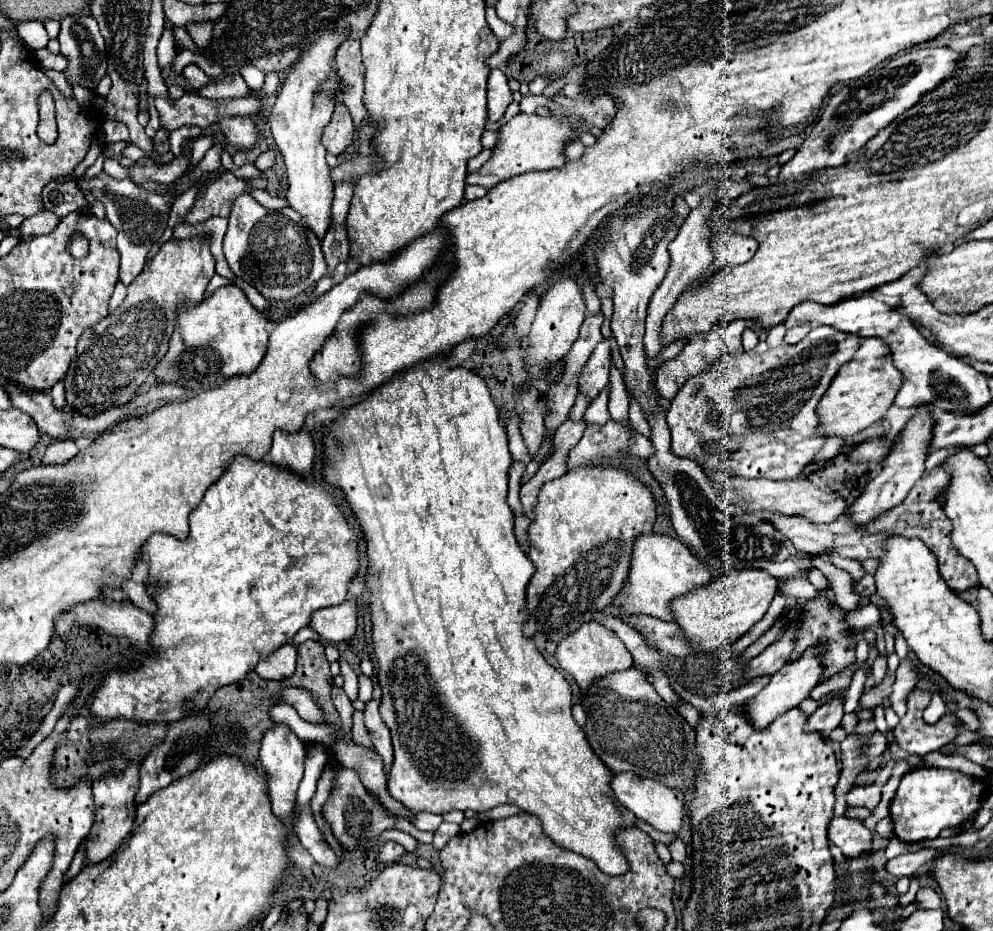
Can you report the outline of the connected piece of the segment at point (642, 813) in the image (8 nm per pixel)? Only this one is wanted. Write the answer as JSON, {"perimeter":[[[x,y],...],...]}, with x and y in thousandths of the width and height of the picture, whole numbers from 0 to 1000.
{"perimeter":[[[625,829],[625,831],[617,831],[615,838],[615,846],[621,855],[621,859],[633,868],[644,881],[656,885],[658,889],[662,889],[664,894],[674,894],[674,896],[684,896],[688,892],[688,879],[690,879],[690,859],[688,859],[688,851],[680,849],[680,846],[672,846],[666,840],[654,838],[654,836],[644,836],[637,829]]]}

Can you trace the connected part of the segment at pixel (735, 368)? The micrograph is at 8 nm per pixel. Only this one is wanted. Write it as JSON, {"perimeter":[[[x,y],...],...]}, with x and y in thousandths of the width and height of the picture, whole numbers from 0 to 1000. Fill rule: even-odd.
{"perimeter":[[[821,350],[815,359],[803,369],[787,369],[780,376],[774,376],[770,382],[752,385],[746,376],[736,385],[726,382],[716,391],[714,397],[694,406],[684,423],[676,430],[676,438],[672,443],[672,455],[676,462],[676,483],[686,492],[694,492],[702,496],[708,505],[734,505],[742,511],[750,513],[772,513],[772,516],[799,516],[809,503],[819,494],[819,490],[833,475],[831,466],[823,466],[823,458],[827,458],[823,449],[823,434],[829,427],[835,410],[843,402],[843,397],[859,385],[867,369],[863,359],[847,359],[847,354],[839,354],[839,350]],[[764,389],[774,393],[774,397],[762,400]]]}

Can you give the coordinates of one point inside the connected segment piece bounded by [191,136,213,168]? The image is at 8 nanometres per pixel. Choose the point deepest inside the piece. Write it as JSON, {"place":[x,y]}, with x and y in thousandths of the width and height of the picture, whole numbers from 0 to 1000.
{"place":[202,156]}

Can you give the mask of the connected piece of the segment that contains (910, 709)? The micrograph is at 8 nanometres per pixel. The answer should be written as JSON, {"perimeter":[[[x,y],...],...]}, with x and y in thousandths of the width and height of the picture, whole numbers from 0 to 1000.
{"perimeter":[[[919,741],[913,750],[913,767],[901,780],[901,797],[915,810],[930,812],[946,806],[952,797],[962,793],[962,769],[954,767],[944,778],[936,780],[930,776],[930,763],[934,760],[938,745],[934,741]]]}

